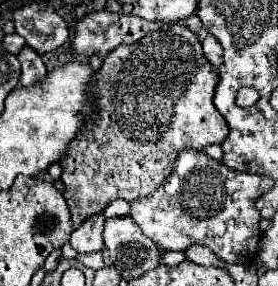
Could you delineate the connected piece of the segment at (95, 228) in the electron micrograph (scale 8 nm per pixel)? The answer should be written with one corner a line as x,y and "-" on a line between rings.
93,214
89,216
83,226
79,226
77,230
73,230
71,234
71,246
77,252
97,252
103,250
103,224
105,224
105,216
103,214

